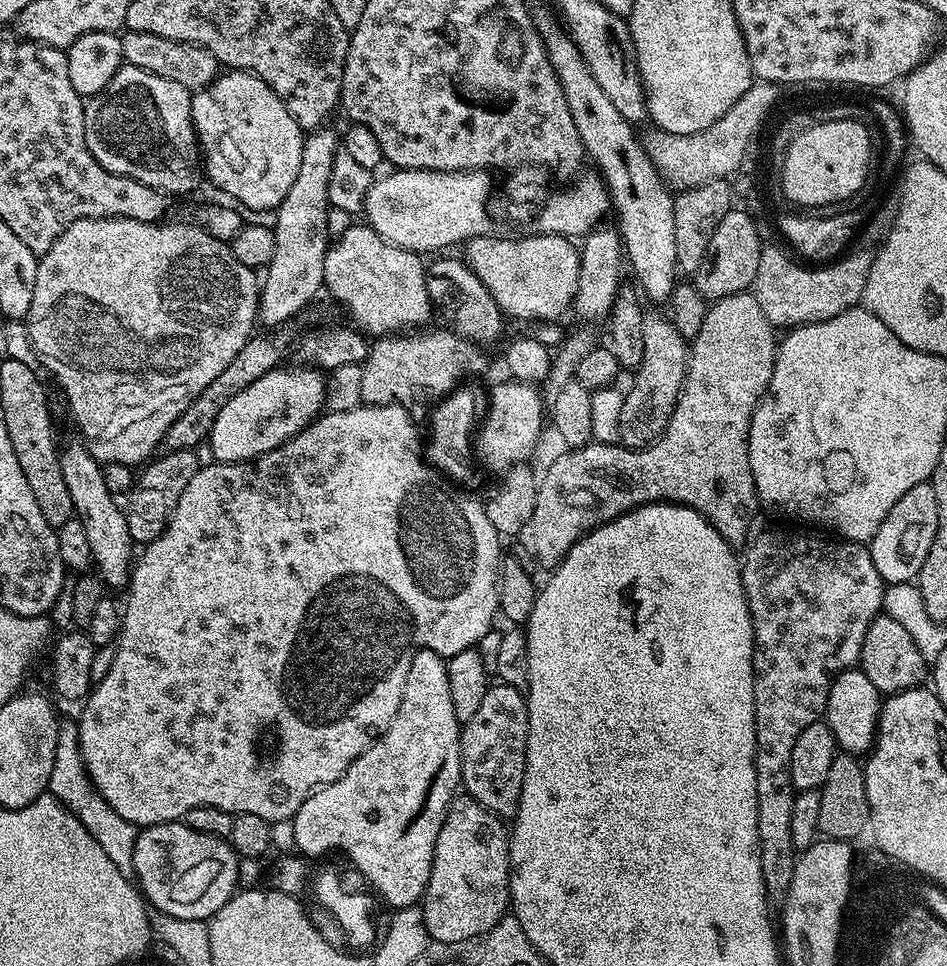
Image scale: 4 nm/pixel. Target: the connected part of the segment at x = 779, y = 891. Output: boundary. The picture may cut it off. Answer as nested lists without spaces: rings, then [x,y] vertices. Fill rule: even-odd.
[[[760,532],[747,541],[742,552],[740,564],[740,577],[744,583],[746,602],[752,619],[752,673],[754,674],[754,714],[756,715],[756,785],[758,786],[758,846],[760,847],[760,865],[762,866],[762,882],[765,893],[773,901],[783,901],[790,890],[790,882],[794,878],[796,858],[798,850],[794,846],[794,838],[790,838],[790,818],[794,814],[794,798],[796,788],[790,778],[790,753],[794,751],[794,742],[806,726],[817,723],[825,715],[828,707],[828,691],[832,685],[832,679],[839,672],[846,672],[850,668],[857,667],[862,654],[862,642],[866,638],[866,630],[870,630],[870,622],[874,622],[876,616],[881,615],[884,607],[884,589],[886,587],[883,578],[878,574],[878,566],[874,566],[874,558],[871,551],[863,544],[854,544],[851,540],[843,538],[828,538],[832,540],[819,540],[816,536],[803,536],[800,532]]]

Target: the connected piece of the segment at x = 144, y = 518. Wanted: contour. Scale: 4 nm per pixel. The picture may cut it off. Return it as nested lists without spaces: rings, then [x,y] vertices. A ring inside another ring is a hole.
[[[186,448],[177,452],[165,451],[163,455],[157,455],[151,462],[143,465],[144,473],[135,477],[126,496],[128,504],[126,503],[124,517],[133,541],[140,546],[154,542],[168,529],[170,518],[178,506],[178,498],[182,498],[182,490],[186,490],[190,478],[194,478],[196,471],[202,467],[202,460],[196,457],[197,453]]]

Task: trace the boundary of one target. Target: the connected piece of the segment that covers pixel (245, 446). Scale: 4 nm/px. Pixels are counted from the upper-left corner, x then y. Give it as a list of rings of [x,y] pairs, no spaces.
[[[312,366],[297,367],[273,368],[222,406],[206,441],[207,447],[212,447],[213,461],[237,464],[243,460],[255,460],[294,438],[294,434],[321,415],[326,404],[325,373]]]

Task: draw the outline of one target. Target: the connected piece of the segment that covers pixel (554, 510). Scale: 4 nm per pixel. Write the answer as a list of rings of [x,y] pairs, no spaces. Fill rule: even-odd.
[[[751,291],[715,301],[708,309],[706,322],[702,322],[702,330],[698,330],[690,342],[684,389],[678,394],[672,421],[656,441],[647,448],[589,442],[580,448],[564,450],[545,470],[544,476],[542,472],[536,485],[534,514],[526,529],[527,535],[532,535],[532,555],[541,569],[551,570],[563,562],[570,549],[598,526],[626,514],[631,508],[657,502],[685,504],[687,508],[698,510],[730,545],[740,546],[749,539],[758,501],[754,474],[750,470],[748,435],[752,415],[767,393],[776,361],[778,340],[772,337],[772,332],[774,325],[762,314],[762,306],[758,306]]]

